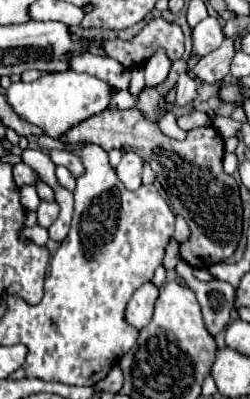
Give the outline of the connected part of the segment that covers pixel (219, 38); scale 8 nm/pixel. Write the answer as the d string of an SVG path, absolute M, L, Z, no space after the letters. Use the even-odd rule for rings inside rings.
M216 17L202 19L196 27L192 27L190 57L204 57L210 51L218 49L222 41L224 41L224 33L222 33L222 25L218 23L218 19Z

